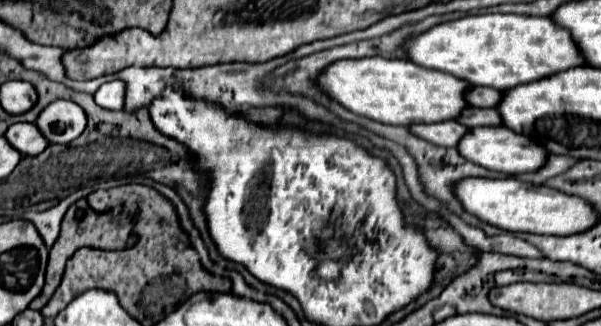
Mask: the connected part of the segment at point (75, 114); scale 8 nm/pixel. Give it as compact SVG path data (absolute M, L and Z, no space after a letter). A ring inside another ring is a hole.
M54 101L40 113L36 125L50 143L70 143L84 131L86 113L74 101Z

